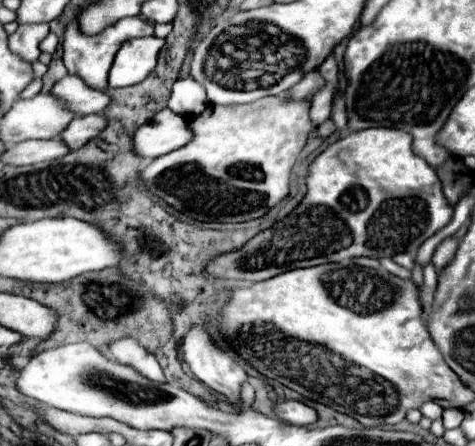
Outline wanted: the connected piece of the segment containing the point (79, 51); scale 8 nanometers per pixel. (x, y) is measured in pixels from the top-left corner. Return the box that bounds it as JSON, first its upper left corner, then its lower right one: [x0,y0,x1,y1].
[63,17,153,89]

